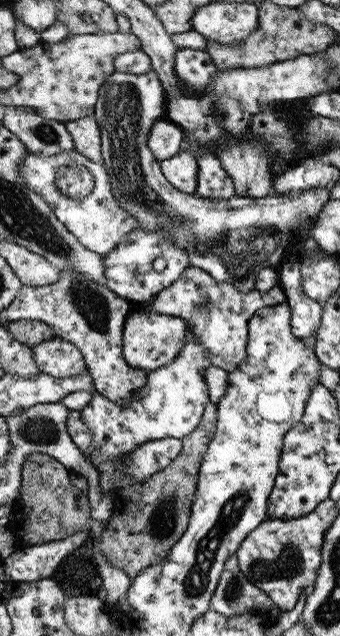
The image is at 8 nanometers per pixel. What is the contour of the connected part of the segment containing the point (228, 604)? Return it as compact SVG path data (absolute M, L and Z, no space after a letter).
M231 555L224 564L224 573L213 591L211 609L225 618L266 614L279 618L282 609L241 571L239 557Z

